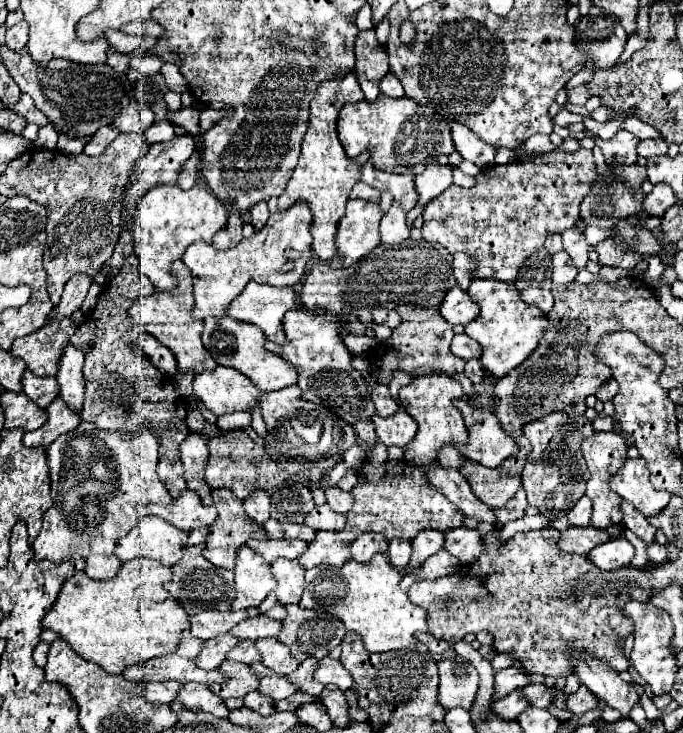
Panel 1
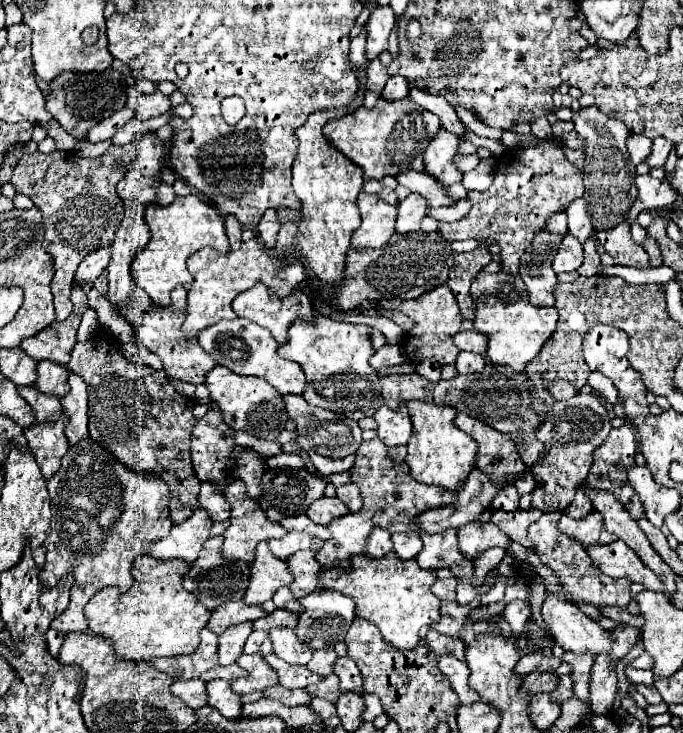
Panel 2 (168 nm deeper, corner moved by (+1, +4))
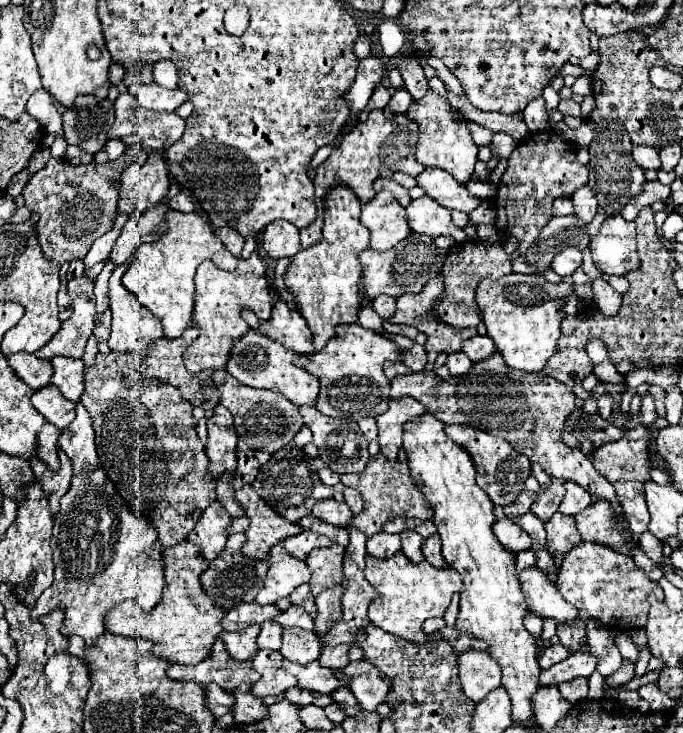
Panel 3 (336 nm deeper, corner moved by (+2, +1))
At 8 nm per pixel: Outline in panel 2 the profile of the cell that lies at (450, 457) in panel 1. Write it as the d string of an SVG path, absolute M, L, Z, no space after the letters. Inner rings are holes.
M379 438L361 442L355 464L351 468L351 480L361 490L363 508L355 514L345 514L329 524L331 538L323 544L321 550L317 550L317 562L321 566L345 568L351 556L363 552L365 540L373 530L373 526L383 526L389 532L417 532L417 524L413 522L417 514L423 514L425 510L449 506L449 502L457 502L457 492L459 492L459 490L445 490L441 486L433 486L433 484L429 486L417 482L409 474L409 466L405 466L405 462L393 462L387 456L387 446Z

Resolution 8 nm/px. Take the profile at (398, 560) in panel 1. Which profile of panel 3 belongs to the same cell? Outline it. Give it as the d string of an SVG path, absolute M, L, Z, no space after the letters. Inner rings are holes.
M402 531L402 553L412 561L412 563L422 563L424 561L424 553L422 553L422 537L416 531Z

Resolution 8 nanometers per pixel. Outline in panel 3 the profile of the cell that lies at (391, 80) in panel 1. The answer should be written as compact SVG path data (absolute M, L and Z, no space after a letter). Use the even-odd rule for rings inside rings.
M400 89L400 91L394 93L394 97L390 99L390 105L388 105L386 109L388 109L390 113L406 113L408 107L410 107L410 103L412 103L410 93L408 93L406 89Z

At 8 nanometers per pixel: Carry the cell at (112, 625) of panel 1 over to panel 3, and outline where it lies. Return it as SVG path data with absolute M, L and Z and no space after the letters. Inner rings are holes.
M184 541L162 552L164 567L164 588L162 601L150 611L144 613L134 601L124 601L116 605L106 617L108 633L148 639L154 643L154 653L168 657L172 663L196 665L208 657L212 645L222 633L224 611L204 593L200 585L200 573L208 567L208 561L200 553L200 545Z

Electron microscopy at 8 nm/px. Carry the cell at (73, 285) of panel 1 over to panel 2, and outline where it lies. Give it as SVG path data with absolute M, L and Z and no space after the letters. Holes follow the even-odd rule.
M101 248L91 252L77 268L75 272L75 284L83 284L83 282L95 282L95 278L107 268L111 258L111 248Z

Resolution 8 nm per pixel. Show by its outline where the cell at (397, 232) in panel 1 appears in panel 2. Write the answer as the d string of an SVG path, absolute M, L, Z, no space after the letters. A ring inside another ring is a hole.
M409 194L399 206L399 214L395 220L395 232L397 234L407 234L419 230L421 218L427 214L427 204L421 194Z

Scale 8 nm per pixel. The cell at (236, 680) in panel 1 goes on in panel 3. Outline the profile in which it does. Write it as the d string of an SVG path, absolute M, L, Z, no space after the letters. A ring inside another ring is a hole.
M260 649L256 653L252 663L254 663L254 669L260 673L260 679L254 683L252 689L258 697L280 695L298 683L292 673L286 673L282 669L282 661L284 657L278 651Z

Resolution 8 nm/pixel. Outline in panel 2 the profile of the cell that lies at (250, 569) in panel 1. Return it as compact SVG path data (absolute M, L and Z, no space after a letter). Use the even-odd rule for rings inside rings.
M265 542L257 544L255 550L255 560L249 564L249 586L247 592L243 596L245 604L263 604L267 600L271 600L271 596L281 588L281 586L289 586L289 582L293 580L291 572L287 570L287 562L285 560L277 560L271 550L267 548Z

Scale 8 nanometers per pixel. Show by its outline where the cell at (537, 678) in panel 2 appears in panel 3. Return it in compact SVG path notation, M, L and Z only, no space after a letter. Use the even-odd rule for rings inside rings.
M572 653L566 661L552 665L550 669L542 671L540 685L558 685L564 681L572 681L576 677L590 677L596 671L598 659L592 653Z

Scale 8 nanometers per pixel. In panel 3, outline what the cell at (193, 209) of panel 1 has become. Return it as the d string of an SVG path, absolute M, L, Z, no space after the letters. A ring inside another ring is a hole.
M168 211L166 215L168 221L168 231L156 241L156 243L142 243L134 251L134 261L130 263L128 271L122 277L122 285L140 301L142 307L152 311L156 317L162 319L164 325L164 337L166 339L176 339L180 337L188 327L192 327L192 309L194 309L194 273L198 265L206 259L212 259L212 263L218 269L232 271L238 265L238 257L234 257L228 249L224 249L222 241L214 235L212 225L198 213L180 213L180 211Z

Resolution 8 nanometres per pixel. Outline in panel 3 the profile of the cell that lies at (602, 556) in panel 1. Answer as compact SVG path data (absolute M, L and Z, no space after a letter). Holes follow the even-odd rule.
M586 541L576 545L570 553L566 553L556 585L562 597L568 603L572 603L578 611L588 613L590 617L602 621L609 629L611 627L616 630L635 628L634 618L644 620L644 617L647 617L648 620L650 595L664 599L664 591L658 587L658 583L654 583L640 567L636 567L632 557L616 553L608 545L586 543ZM620 619L622 624L618 625L617 621Z

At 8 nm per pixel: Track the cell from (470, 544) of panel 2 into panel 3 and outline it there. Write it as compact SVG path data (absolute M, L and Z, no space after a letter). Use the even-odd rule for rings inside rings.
M500 519L494 523L494 535L500 539L500 543L512 551L512 553L520 553L524 549L532 547L532 539L528 537L528 533L524 533L524 529L520 529L514 521L510 519Z

